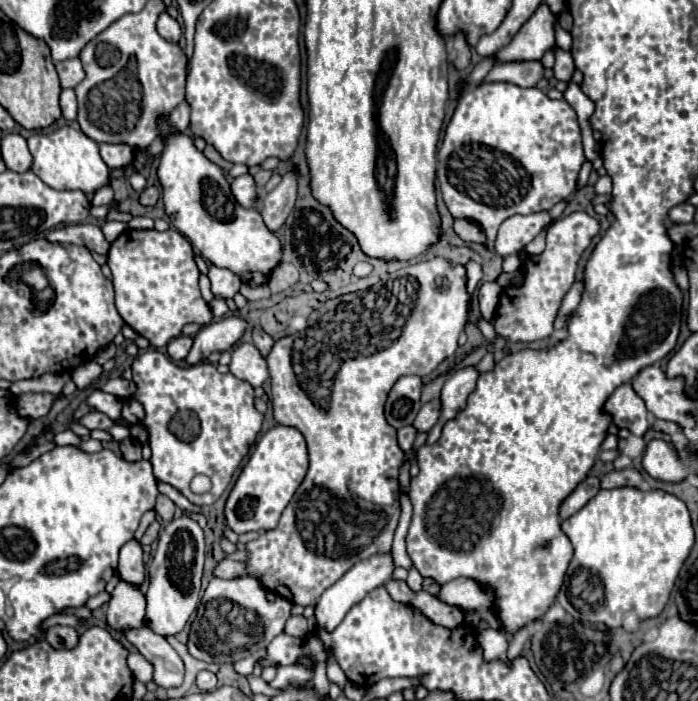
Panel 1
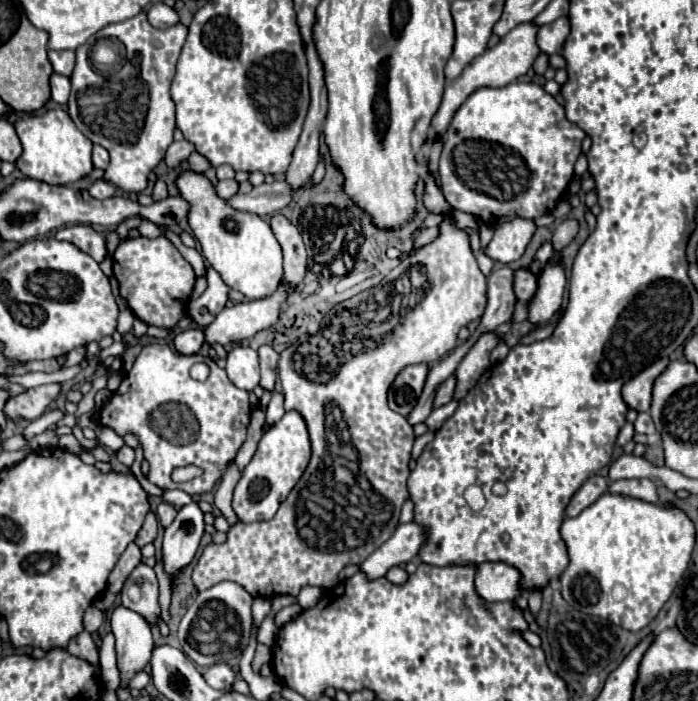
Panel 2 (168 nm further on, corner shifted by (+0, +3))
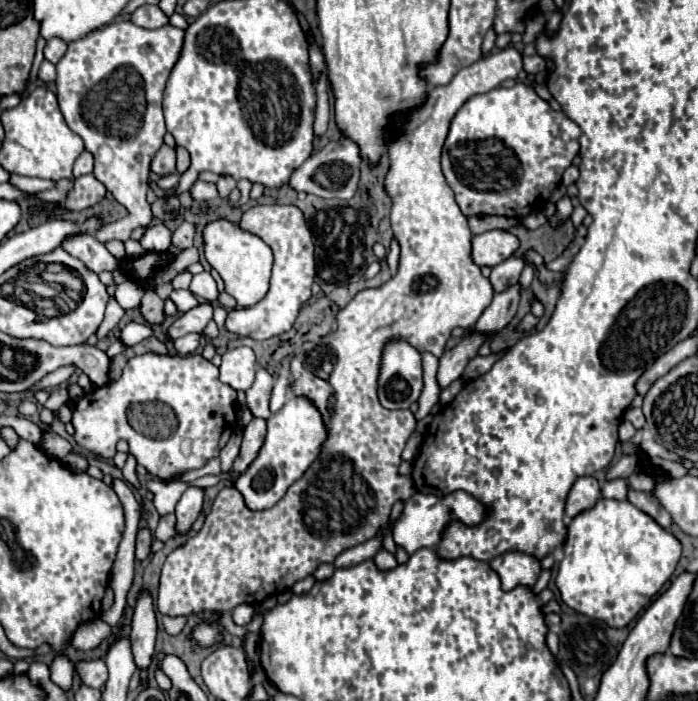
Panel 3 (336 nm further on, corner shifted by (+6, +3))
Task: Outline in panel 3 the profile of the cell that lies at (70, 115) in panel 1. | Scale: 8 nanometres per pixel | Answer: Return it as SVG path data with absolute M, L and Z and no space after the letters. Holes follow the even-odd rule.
M43 61L43 65L41 65L41 69L39 69L39 79L43 81L43 83L53 83L55 81L55 65L53 63L49 63L49 61Z

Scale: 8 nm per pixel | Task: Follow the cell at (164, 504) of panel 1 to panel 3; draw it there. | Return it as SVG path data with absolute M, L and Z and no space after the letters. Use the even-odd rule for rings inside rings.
M169 513L169 515L163 515L159 519L157 531L155 531L155 539L159 539L161 543L167 543L173 535L175 535L175 515Z

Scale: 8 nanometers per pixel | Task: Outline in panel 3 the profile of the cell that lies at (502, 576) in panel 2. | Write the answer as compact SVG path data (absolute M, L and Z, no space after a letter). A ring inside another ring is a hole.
M503 553L501 557L491 559L489 567L499 575L503 591L511 591L519 585L533 587L541 573L539 561L525 553Z

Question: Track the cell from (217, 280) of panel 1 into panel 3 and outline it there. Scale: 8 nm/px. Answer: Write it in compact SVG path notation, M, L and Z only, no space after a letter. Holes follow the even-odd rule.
M203 301L197 307L193 307L191 311L183 313L181 317L175 319L175 323L169 329L169 337L177 339L187 333L203 333L203 329L207 327L207 323L211 319L213 319L213 305Z

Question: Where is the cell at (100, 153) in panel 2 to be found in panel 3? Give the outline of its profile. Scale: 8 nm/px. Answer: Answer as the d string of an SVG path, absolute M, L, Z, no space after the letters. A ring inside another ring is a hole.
M83 151L75 161L73 177L81 177L81 175L87 175L87 173L93 173L93 155L89 151Z

